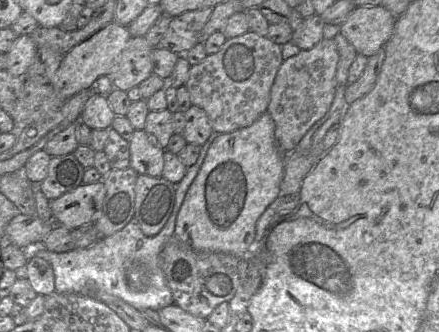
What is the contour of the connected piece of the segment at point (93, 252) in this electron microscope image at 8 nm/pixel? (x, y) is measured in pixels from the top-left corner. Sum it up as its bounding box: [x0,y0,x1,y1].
[32,130,222,311]

